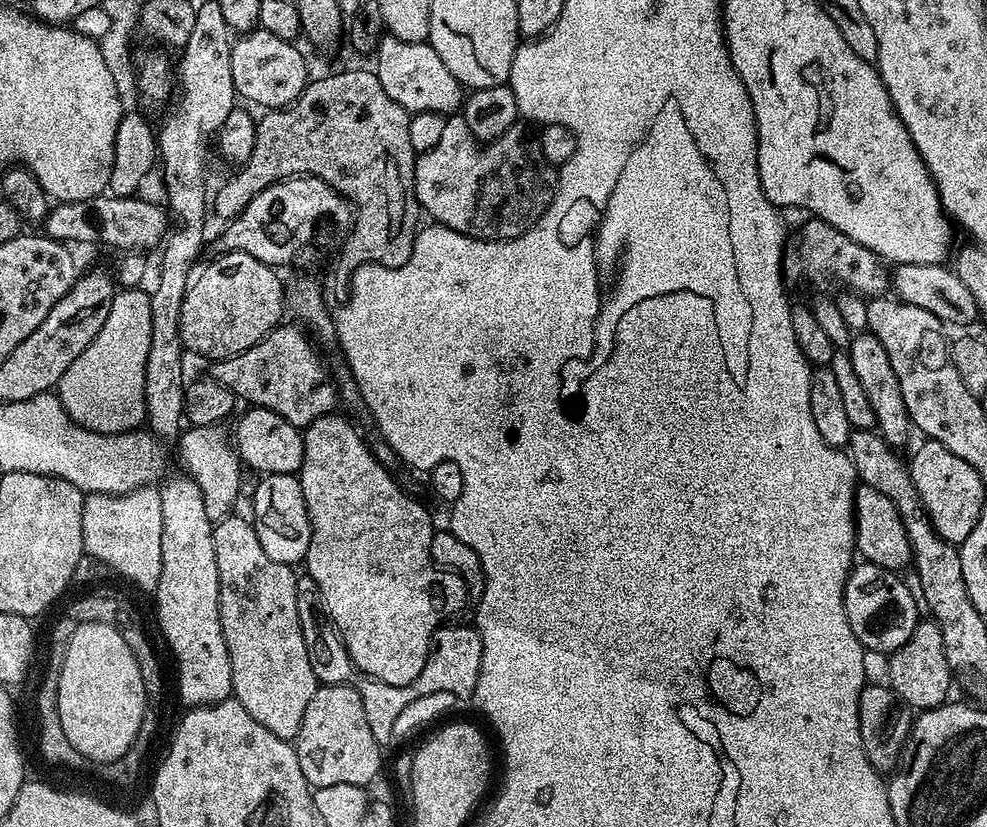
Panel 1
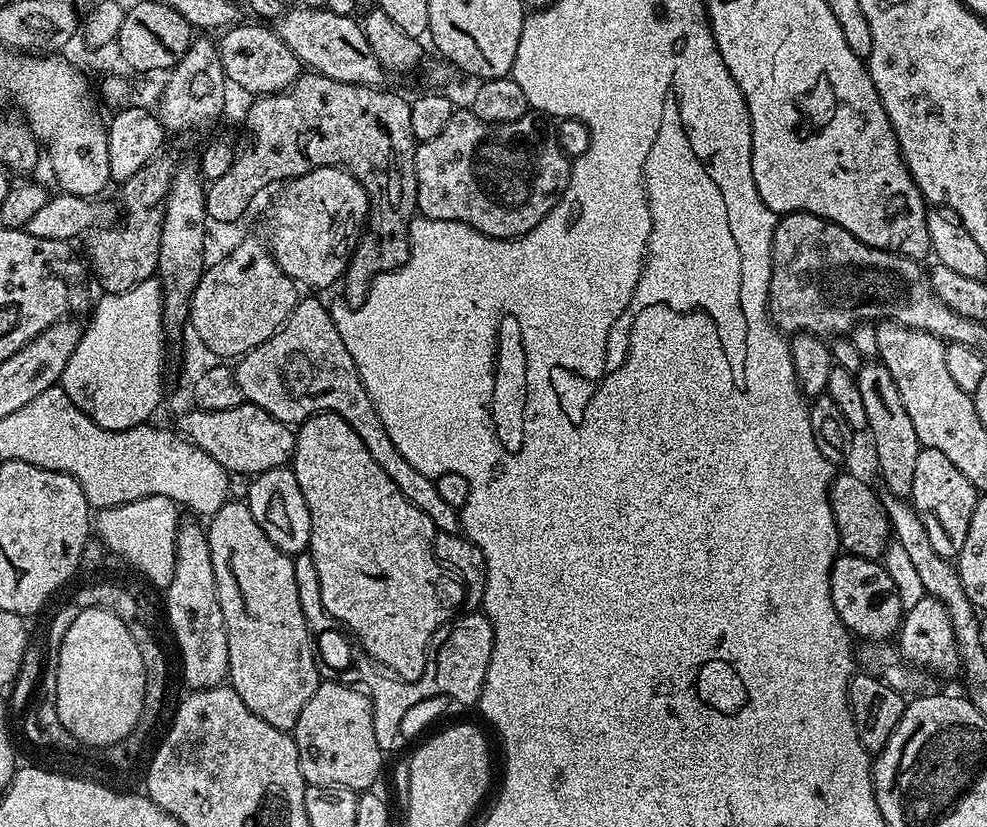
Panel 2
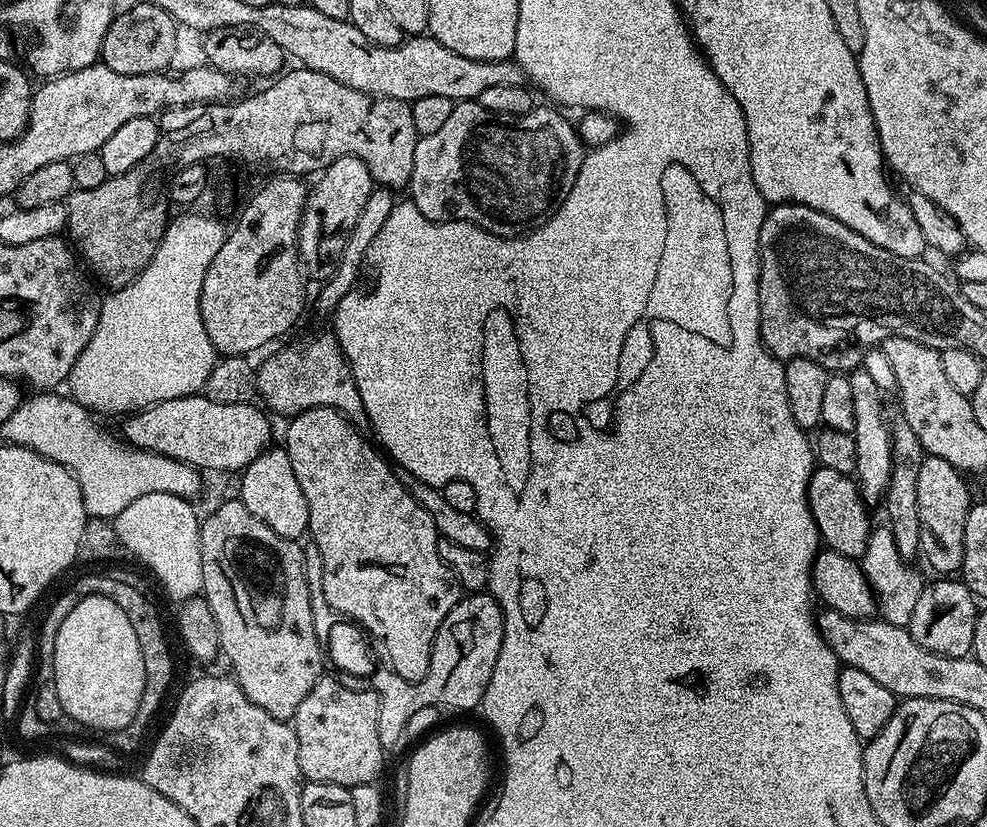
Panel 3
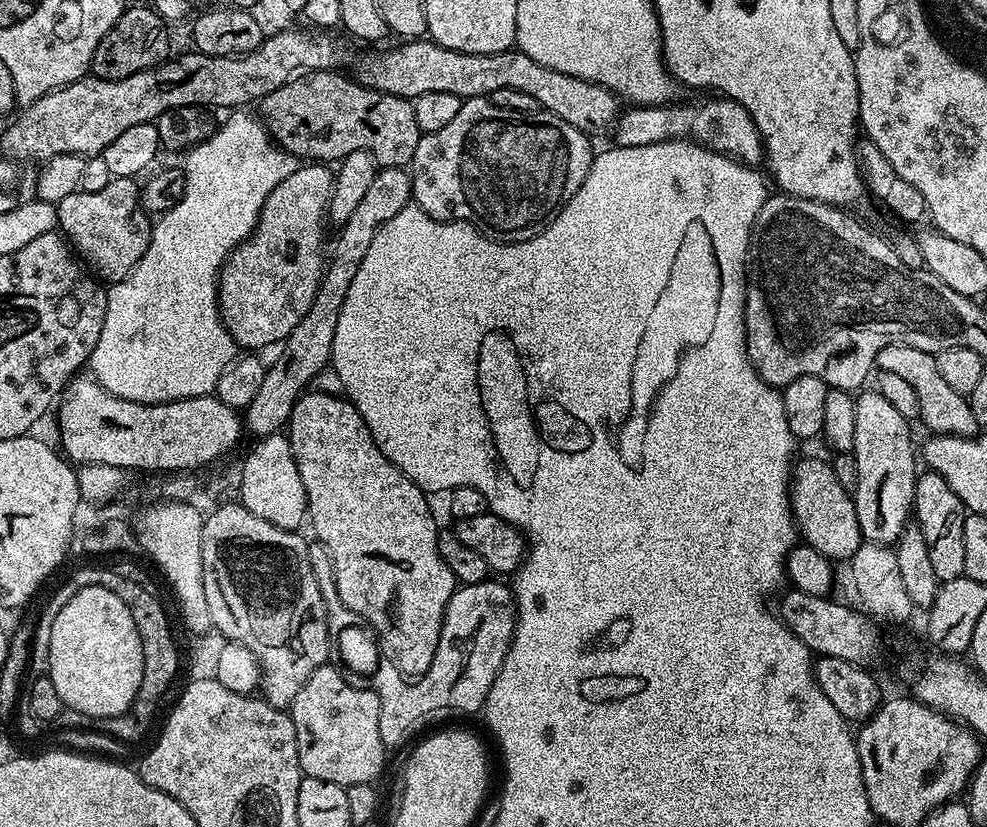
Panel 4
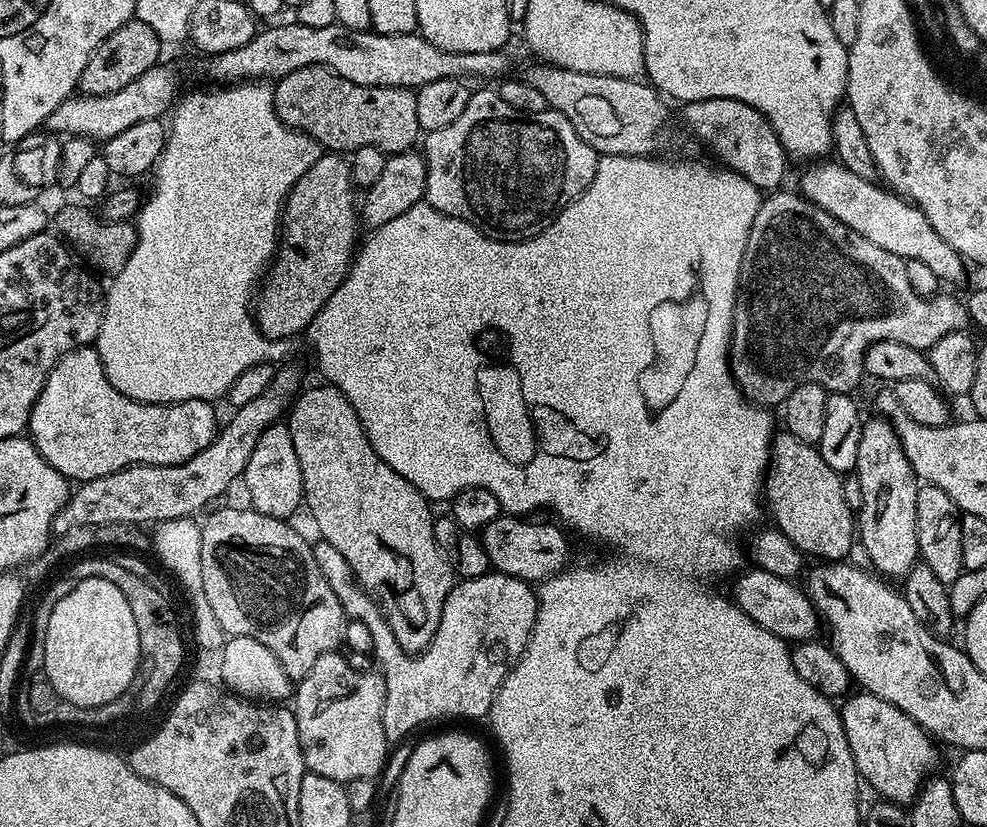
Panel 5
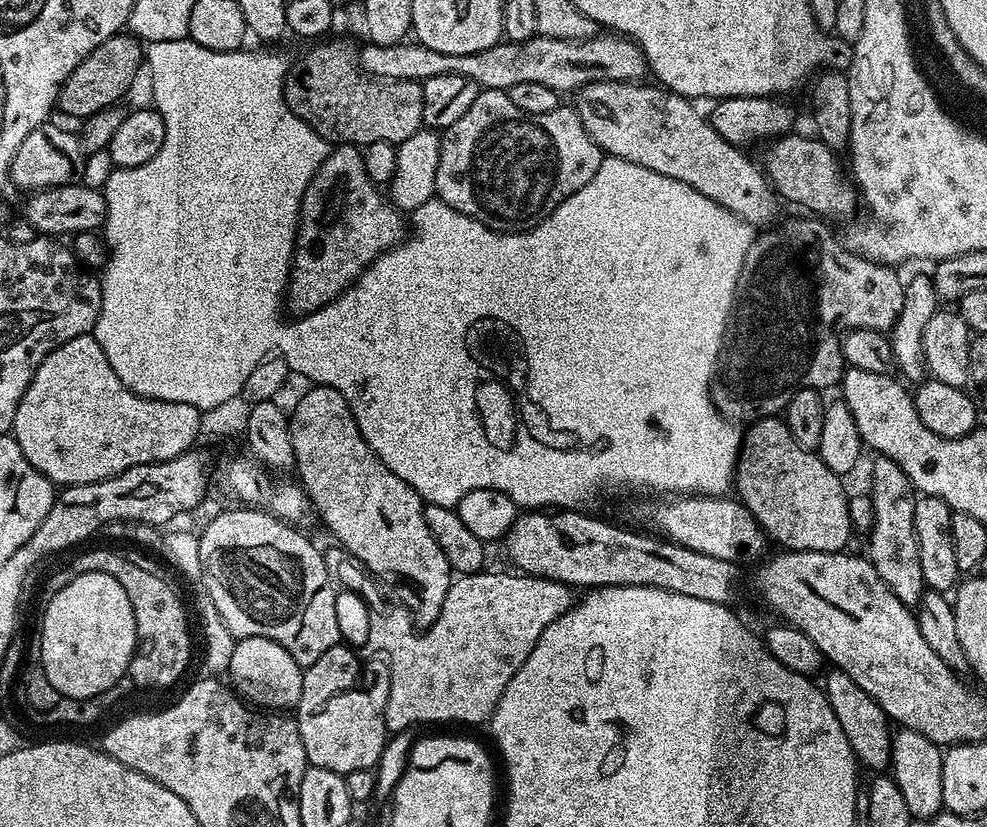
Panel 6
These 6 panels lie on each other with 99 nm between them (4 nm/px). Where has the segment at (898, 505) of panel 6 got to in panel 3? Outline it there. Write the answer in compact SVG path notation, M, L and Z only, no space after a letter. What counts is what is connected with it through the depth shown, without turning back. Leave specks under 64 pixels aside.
M862 366L847 373L847 377L854 397L854 430L851 433L857 446L857 466L854 476L865 505L879 505L888 493L892 473L892 429L890 420L884 417L885 397Z

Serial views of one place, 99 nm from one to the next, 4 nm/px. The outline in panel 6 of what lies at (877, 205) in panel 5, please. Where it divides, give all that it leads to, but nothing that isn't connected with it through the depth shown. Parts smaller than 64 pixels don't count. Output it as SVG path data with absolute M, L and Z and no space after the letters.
M789 134L769 143L762 159L762 171L768 178L777 197L789 200L800 208L809 208L809 213L820 218L848 216L858 208L858 192L853 181L840 169L837 153L821 140L808 136Z

